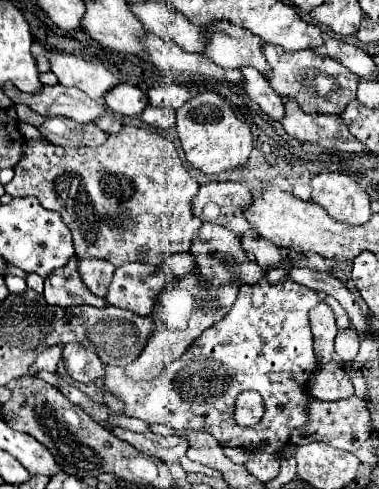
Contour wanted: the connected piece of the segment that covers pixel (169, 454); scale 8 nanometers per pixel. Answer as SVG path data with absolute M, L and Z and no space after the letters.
M113 429L113 433L127 441L129 445L133 445L135 449L139 449L141 453L147 453L151 457L157 457L165 463L179 463L179 457L183 457L185 453L181 453L187 445L183 439L177 441L177 437L163 437L163 435L157 435L157 433L133 433L133 431L127 431L127 429Z

